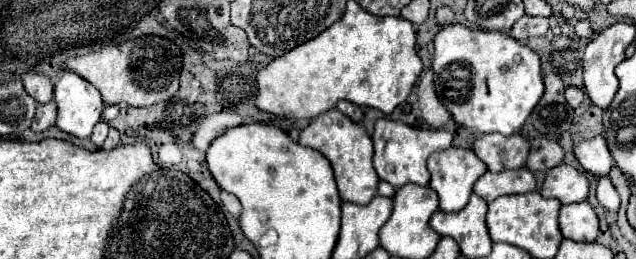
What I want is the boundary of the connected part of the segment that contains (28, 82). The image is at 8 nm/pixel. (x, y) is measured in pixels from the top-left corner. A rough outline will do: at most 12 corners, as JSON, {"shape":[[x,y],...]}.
{"shape":[[23,72],[23,86],[37,102],[53,100],[49,76]]}

